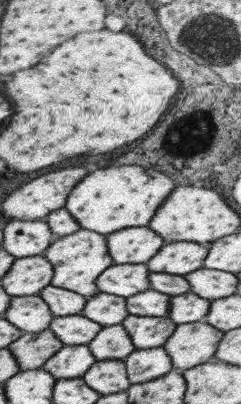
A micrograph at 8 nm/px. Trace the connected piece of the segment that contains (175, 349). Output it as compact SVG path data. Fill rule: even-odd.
M180 324L164 342L162 348L170 357L174 370L186 370L212 359L222 332L204 324Z

